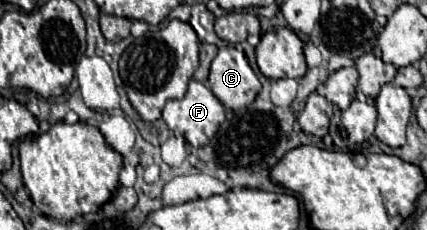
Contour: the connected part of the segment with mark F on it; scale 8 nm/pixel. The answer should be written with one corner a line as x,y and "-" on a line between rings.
191,80
181,100
169,100
165,104
163,120
191,146
199,148
211,140
225,120
225,108
203,82

